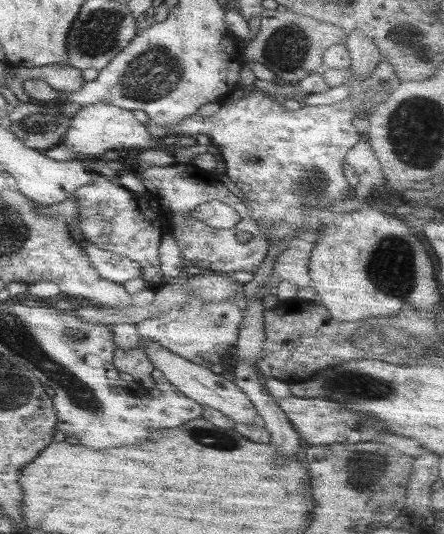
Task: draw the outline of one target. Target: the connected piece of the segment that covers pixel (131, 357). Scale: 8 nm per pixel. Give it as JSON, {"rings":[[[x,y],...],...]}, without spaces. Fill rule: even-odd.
{"rings":[[[115,347],[113,366],[117,371],[131,375],[134,382],[142,382],[147,387],[151,387],[154,383],[150,378],[150,371],[152,371],[153,365],[141,348],[120,349]]]}

